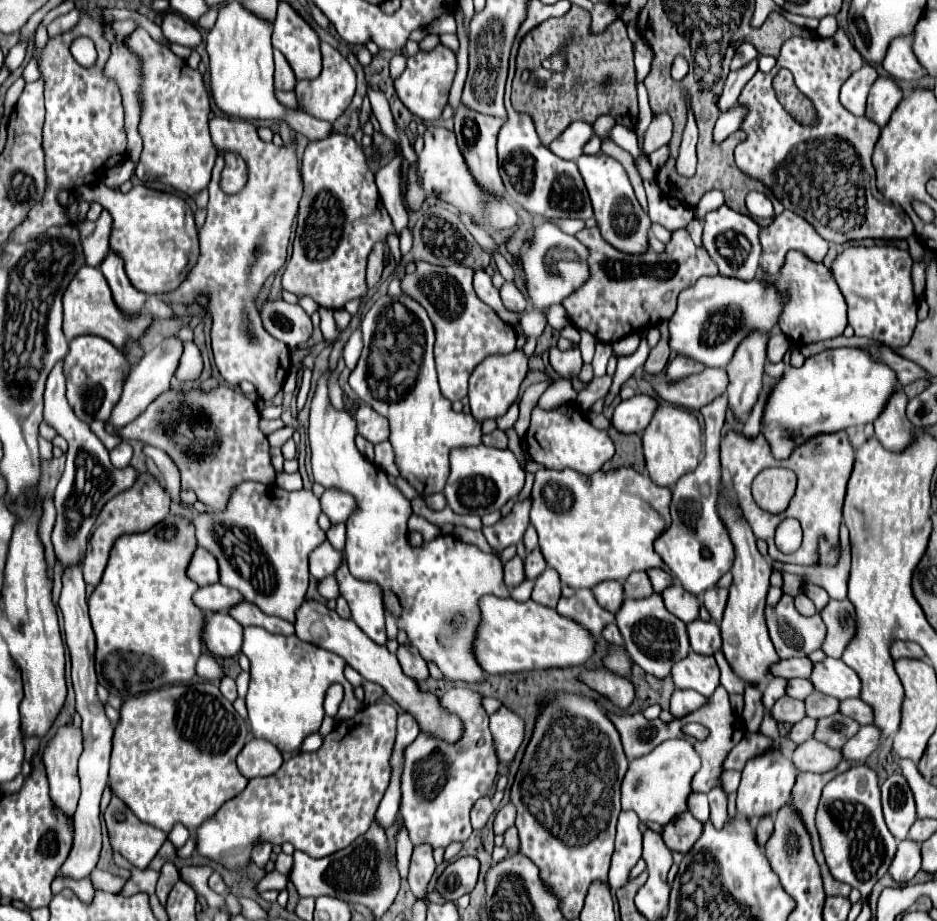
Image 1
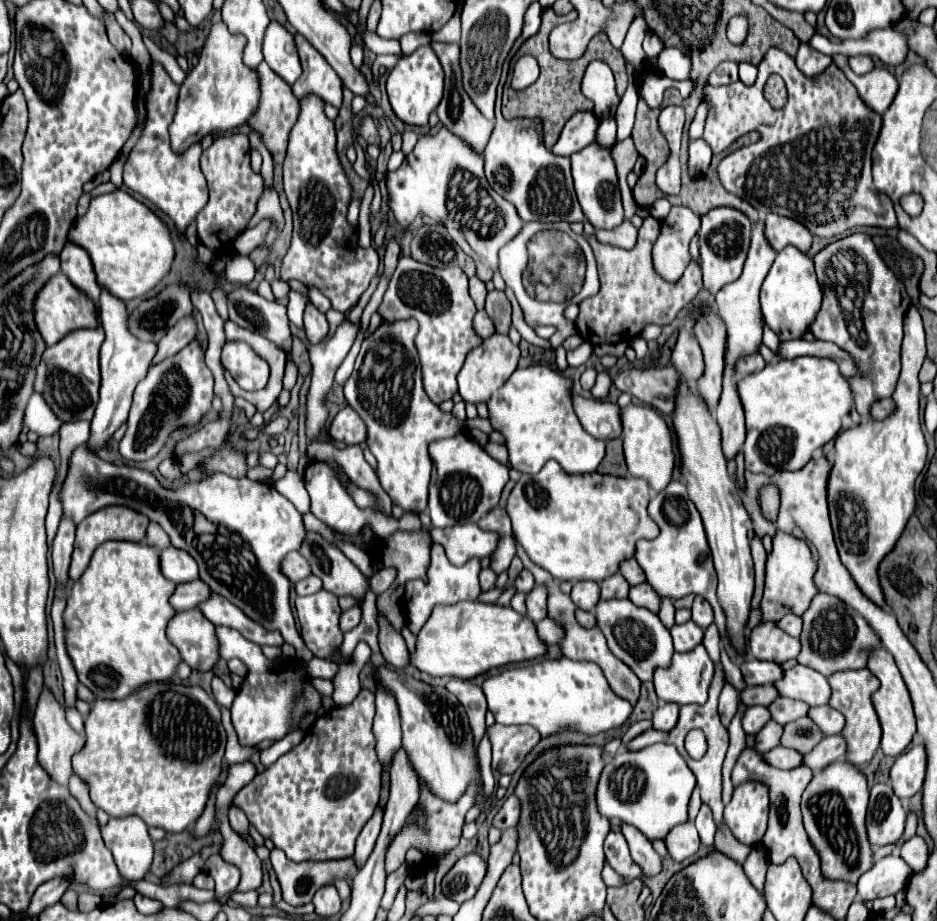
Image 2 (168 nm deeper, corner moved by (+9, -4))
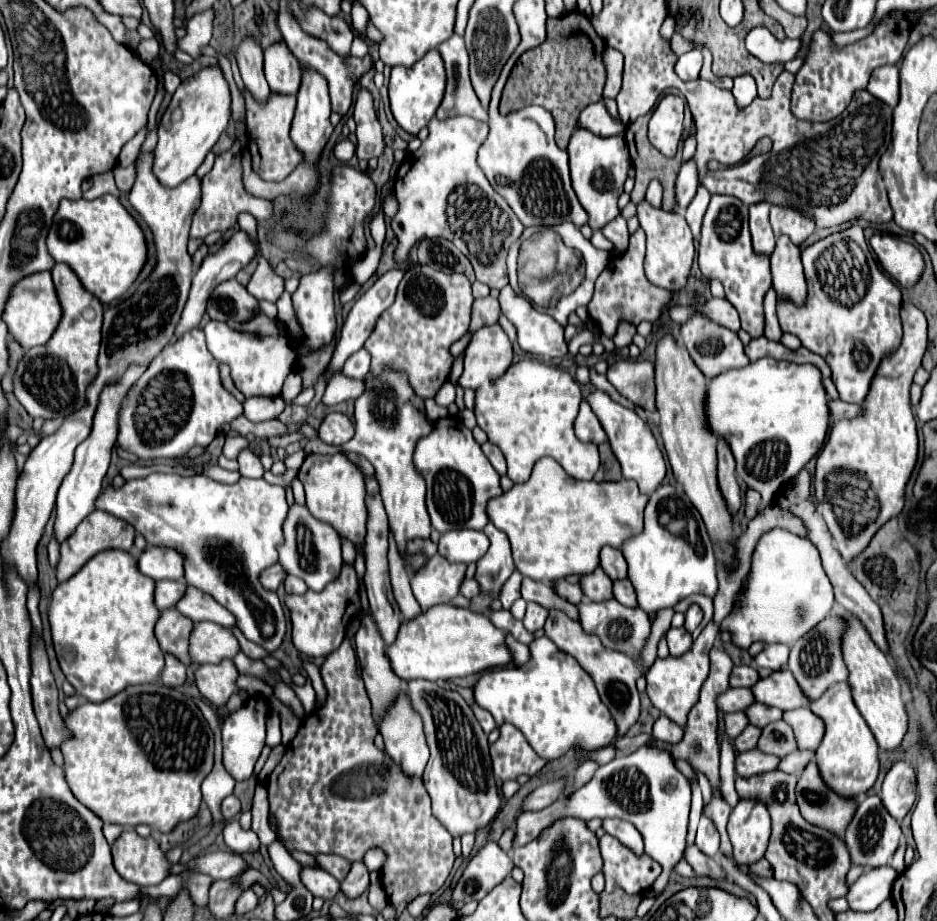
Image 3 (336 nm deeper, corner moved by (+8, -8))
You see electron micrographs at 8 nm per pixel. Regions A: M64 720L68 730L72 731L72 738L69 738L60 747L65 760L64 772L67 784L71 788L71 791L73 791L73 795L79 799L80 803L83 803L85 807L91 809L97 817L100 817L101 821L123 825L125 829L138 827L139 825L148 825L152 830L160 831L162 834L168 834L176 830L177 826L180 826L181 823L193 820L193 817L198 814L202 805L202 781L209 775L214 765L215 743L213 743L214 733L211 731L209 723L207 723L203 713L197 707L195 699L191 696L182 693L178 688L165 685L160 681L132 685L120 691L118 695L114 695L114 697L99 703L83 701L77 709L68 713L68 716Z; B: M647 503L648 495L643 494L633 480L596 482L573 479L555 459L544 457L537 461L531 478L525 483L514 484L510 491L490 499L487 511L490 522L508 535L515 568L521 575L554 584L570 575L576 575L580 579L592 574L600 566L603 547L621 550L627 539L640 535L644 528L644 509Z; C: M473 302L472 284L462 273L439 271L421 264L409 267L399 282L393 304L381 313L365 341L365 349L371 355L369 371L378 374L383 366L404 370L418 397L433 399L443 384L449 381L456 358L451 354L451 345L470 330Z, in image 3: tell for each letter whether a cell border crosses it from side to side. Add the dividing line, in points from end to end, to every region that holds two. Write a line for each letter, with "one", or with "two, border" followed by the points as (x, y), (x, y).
A: one
B: one
C: one

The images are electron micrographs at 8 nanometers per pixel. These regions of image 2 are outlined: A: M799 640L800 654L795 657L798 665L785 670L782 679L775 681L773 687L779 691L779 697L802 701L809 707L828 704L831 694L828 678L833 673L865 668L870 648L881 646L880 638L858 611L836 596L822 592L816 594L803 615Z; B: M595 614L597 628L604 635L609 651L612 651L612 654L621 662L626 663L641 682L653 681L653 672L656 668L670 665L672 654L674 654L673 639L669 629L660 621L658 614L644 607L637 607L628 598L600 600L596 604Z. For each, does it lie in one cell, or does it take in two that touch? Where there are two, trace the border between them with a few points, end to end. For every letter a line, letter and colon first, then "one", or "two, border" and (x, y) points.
A: two, border (798, 664), (810, 666), (827, 678)
B: one

